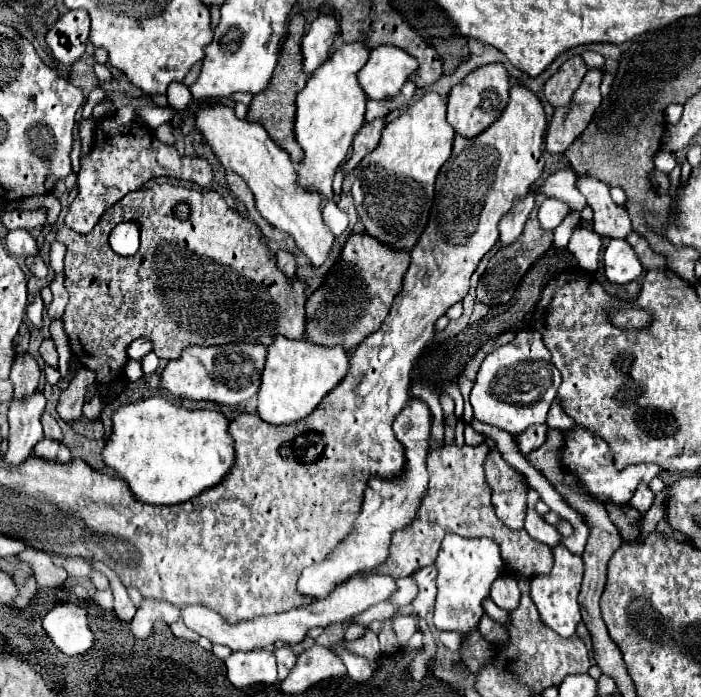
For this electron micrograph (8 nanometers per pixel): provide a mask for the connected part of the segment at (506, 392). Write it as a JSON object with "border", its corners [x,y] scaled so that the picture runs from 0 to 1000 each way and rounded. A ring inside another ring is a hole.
{"border":[[[749,471],[738,476],[732,491],[692,511],[678,554],[672,560],[675,597],[683,605],[709,611],[738,626],[760,608],[777,608],[777,597],[783,591],[786,577],[792,574],[797,551],[800,537],[789,525],[786,508],[777,499],[772,482]]]}

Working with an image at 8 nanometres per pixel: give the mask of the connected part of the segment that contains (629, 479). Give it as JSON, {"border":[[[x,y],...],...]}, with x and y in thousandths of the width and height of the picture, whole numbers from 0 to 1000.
{"border":[[[820,611],[817,623],[812,623],[806,628],[806,648],[803,648],[803,666],[809,669],[809,674],[815,674],[826,692],[835,697],[837,709],[854,714],[857,720],[863,720],[866,714],[872,714],[880,726],[889,726],[906,706],[909,700],[909,692],[912,689],[920,689],[923,694],[946,680],[946,671],[937,671],[932,666],[917,666],[917,669],[903,669],[903,671],[892,671],[889,677],[880,674],[874,669],[874,657],[872,657],[872,648],[866,643],[866,637],[857,631],[857,628],[849,628],[843,620],[832,617],[829,611]]]}

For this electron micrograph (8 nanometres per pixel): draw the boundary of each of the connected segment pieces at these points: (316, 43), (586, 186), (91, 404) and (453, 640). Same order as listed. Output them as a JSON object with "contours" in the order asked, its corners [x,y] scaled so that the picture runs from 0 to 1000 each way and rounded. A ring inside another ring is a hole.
{"contours":[[[[458,20],[441,40],[441,46],[429,57],[429,77],[432,77],[432,103],[447,106],[466,83],[469,69],[484,46],[478,26]]],[[[835,253],[835,255],[823,255],[823,267],[826,267],[826,275],[835,281],[837,293],[849,304],[846,327],[852,327],[857,339],[894,341],[903,333],[894,301],[880,296],[872,287],[869,270],[860,261],[854,261],[852,255]]],[[[136,568],[136,571],[131,571],[127,577],[120,580],[118,594],[128,603],[140,603],[144,597],[144,585],[147,585],[144,571]]],[[[629,907],[626,910],[626,921],[632,927],[638,927],[641,933],[652,935],[655,933],[655,924],[658,924],[658,910],[655,907]]]]}

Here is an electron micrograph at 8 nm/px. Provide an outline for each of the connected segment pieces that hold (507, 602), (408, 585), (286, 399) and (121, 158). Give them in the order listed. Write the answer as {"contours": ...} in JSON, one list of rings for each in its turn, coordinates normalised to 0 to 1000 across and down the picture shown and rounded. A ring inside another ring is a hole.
{"contours":[[[[712,829],[703,835],[703,844],[700,844],[700,861],[718,872],[718,875],[735,875],[740,869],[740,861],[743,861],[743,846],[738,841],[738,832],[729,832],[729,829]]],[[[586,826],[572,829],[572,832],[566,832],[566,846],[552,858],[552,864],[563,867],[563,869],[578,869],[592,858],[592,852],[595,852],[595,841],[592,841],[589,829]]],[[[398,485],[381,496],[378,528],[372,537],[372,554],[367,565],[367,597],[389,611],[415,608],[441,597],[461,568],[475,560],[492,539],[498,511],[486,496],[452,496],[435,488]]],[[[161,169],[144,172],[136,181],[136,209],[116,230],[116,244],[110,250],[113,264],[113,281],[98,296],[98,304],[93,310],[93,321],[113,333],[124,336],[133,330],[144,307],[161,296],[167,287],[173,287],[181,275],[198,273],[201,264],[207,264],[213,255],[221,253],[241,253],[252,258],[275,261],[287,270],[295,270],[304,258],[304,244],[295,230],[281,224],[258,224],[250,209],[230,207],[218,189],[207,184],[193,184],[193,189],[173,189],[173,184],[164,178]]]]}

